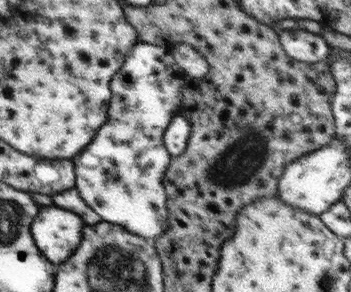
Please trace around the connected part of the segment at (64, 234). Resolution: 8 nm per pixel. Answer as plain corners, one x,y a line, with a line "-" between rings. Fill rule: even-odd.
45,206
45,212
41,212
37,224
33,224
33,232
37,232
36,241
45,256
61,264
81,246
85,226
79,214
59,206

